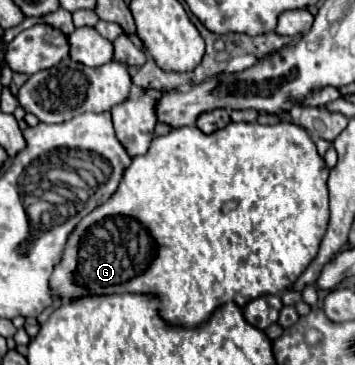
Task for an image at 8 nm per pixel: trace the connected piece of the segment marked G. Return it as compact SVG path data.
M280 121L276 125L260 125L260 123L228 123L228 127L204 135L198 127L178 127L172 129L168 135L154 137L152 145L146 155L134 157L132 165L126 169L124 179L120 187L116 189L116 195L96 207L90 215L86 215L80 221L80 227L70 235L68 247L64 251L64 259L54 267L50 287L52 295L60 295L62 299L76 299L80 295L112 295L112 293L158 293L160 295L160 315L172 323L182 327L196 327L204 319L210 317L210 313L228 303L234 301L238 307L248 305L252 299L258 299L260 295L278 295L284 289L292 287L304 267L316 257L320 239L324 237L326 225L328 225L328 175L330 169L324 161L324 157L318 153L316 143L308 135L308 131L296 123Z

